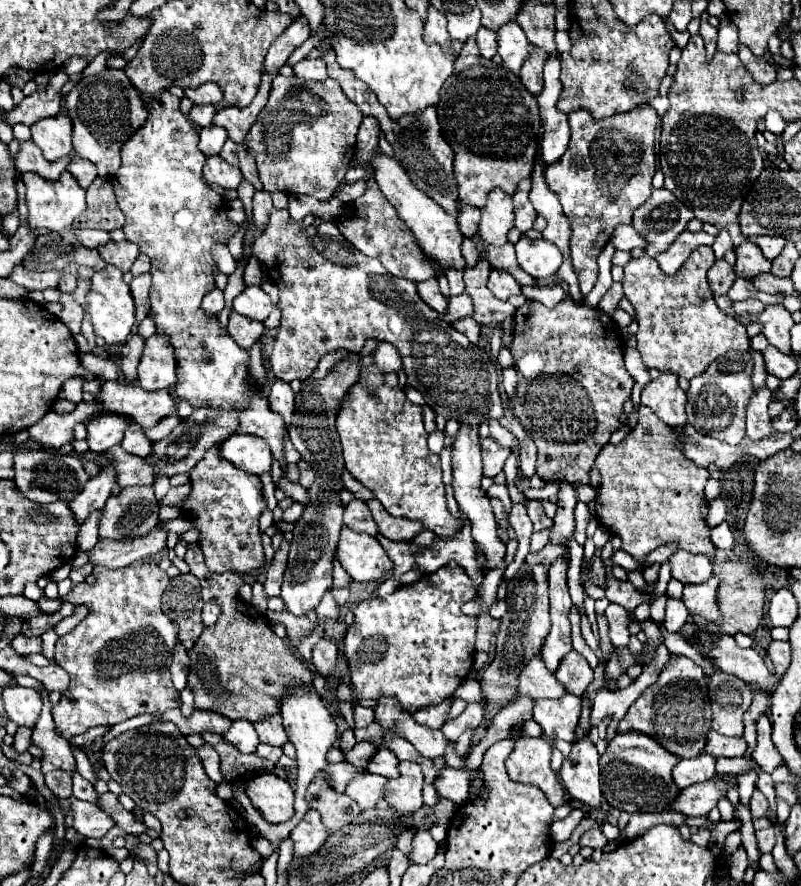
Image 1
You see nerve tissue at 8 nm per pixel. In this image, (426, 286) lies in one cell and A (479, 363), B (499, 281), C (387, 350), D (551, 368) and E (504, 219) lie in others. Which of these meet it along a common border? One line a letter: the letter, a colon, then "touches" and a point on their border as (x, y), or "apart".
A: touches (424, 301)
B: apart
C: apart
D: apart
E: apart

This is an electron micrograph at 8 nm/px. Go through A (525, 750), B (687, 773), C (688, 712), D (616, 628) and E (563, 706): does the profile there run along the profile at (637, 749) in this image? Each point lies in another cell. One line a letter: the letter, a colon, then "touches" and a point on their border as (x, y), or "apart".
A: apart
B: touches (672, 775)
C: touches (651, 737)
D: apart
E: apart

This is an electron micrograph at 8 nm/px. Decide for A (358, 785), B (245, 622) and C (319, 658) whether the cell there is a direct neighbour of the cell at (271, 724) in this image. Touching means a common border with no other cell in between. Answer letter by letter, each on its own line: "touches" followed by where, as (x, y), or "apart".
A: apart
B: touches (265, 716)
C: apart

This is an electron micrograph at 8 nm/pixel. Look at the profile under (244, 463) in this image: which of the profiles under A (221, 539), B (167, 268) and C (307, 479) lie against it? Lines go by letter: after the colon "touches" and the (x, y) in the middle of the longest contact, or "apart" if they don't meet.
A: touches (233, 464)
B: touches (261, 439)
C: apart

